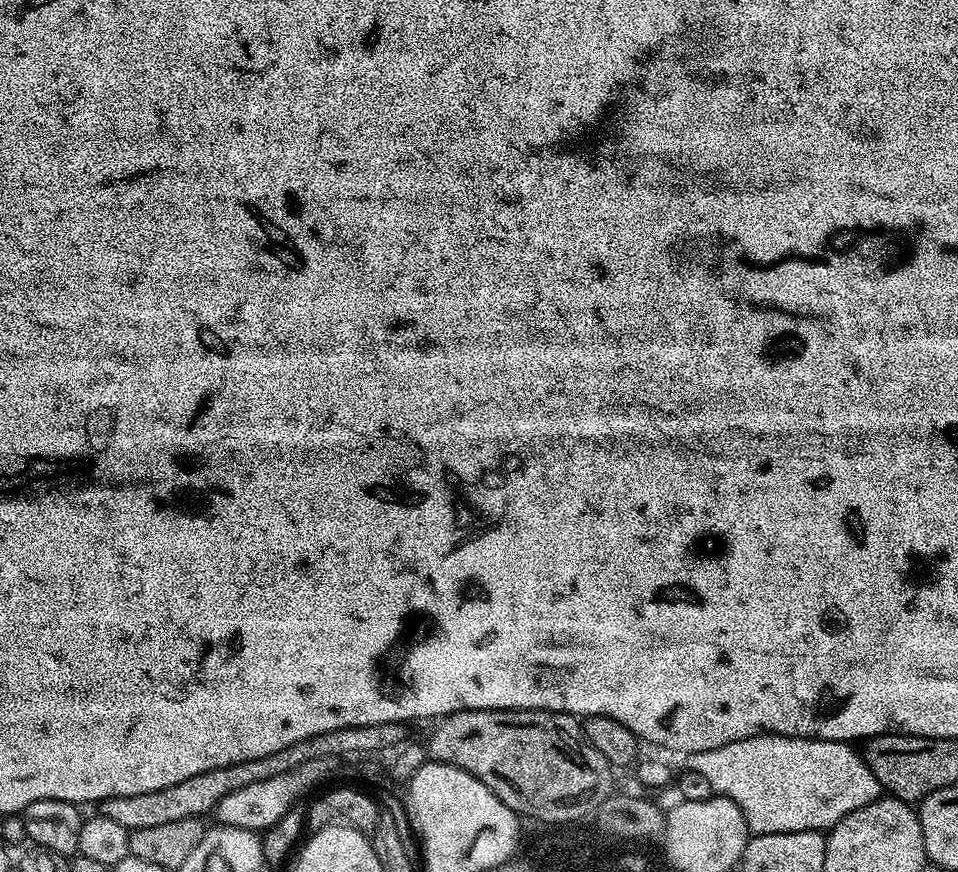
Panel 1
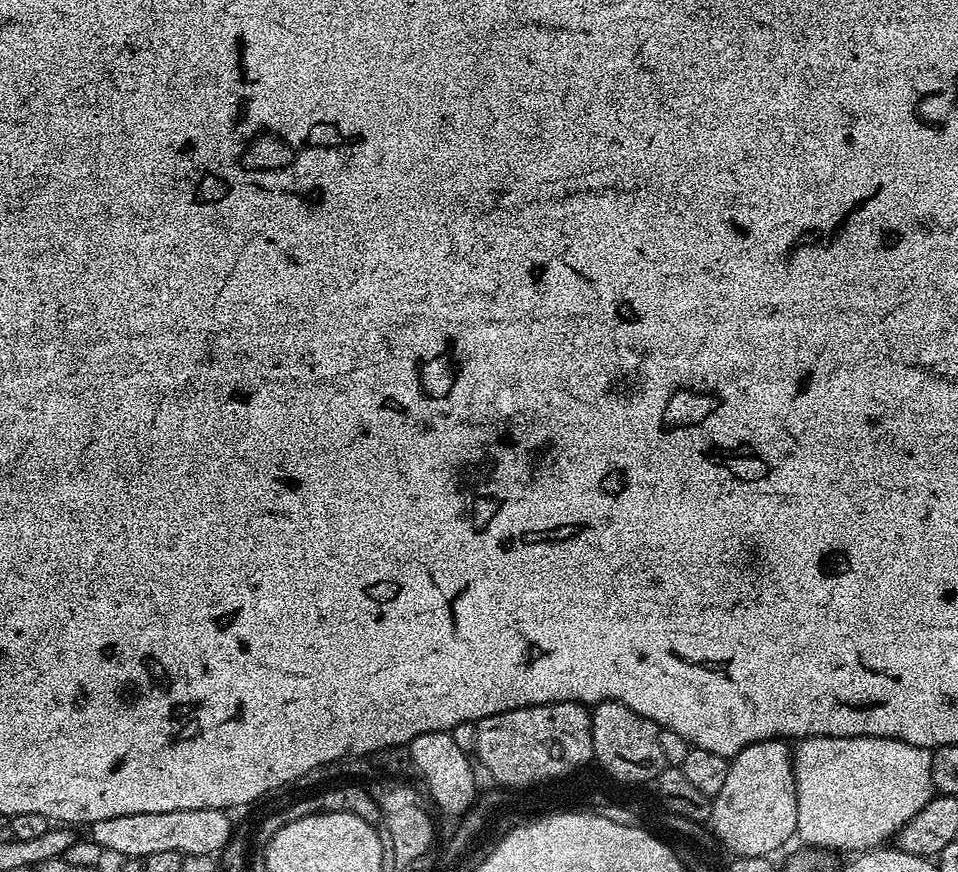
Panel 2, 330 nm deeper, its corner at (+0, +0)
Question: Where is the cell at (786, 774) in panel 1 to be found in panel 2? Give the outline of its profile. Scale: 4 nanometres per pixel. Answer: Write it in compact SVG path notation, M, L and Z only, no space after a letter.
M809 736L795 745L792 769L798 798L796 836L804 839L812 850L834 848L838 852L859 854L887 845L934 795L932 752L901 740L877 736Z

